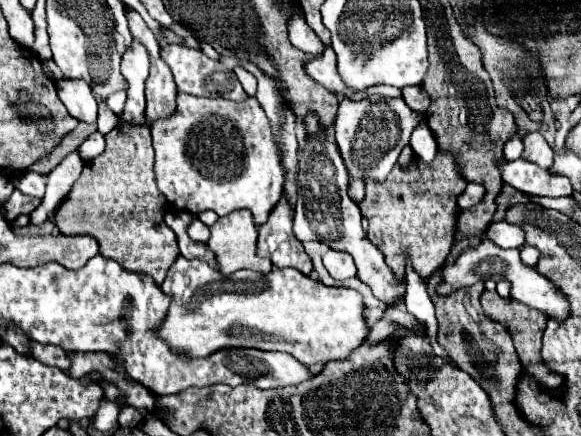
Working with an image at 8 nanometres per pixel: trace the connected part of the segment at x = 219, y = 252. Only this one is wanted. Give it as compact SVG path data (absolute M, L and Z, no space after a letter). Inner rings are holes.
M248 209L224 215L216 221L216 225L212 225L212 235L208 239L208 247L216 253L218 259L218 269L222 275L230 275L238 269L252 269L252 271L260 271L260 273L270 273L272 263L268 259L262 259L256 255L256 241L258 241L258 227L252 221L252 213L248 213Z

